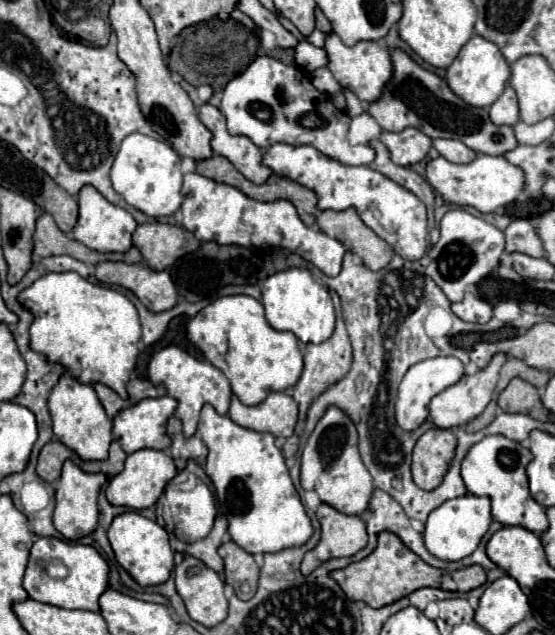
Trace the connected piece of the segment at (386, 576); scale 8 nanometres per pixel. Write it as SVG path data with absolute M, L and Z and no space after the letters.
M388 531L380 533L378 547L366 559L350 563L344 569L336 569L330 575L332 579L336 579L336 583L340 583L340 589L348 595L348 599L364 601L374 609L390 605L422 587L438 587L446 591L470 591L486 583L486 571L482 567L470 565L452 573L434 569L428 563L424 563L416 553L408 551L408 547L404 547L404 543L400 543L400 539L396 539L396 535Z

